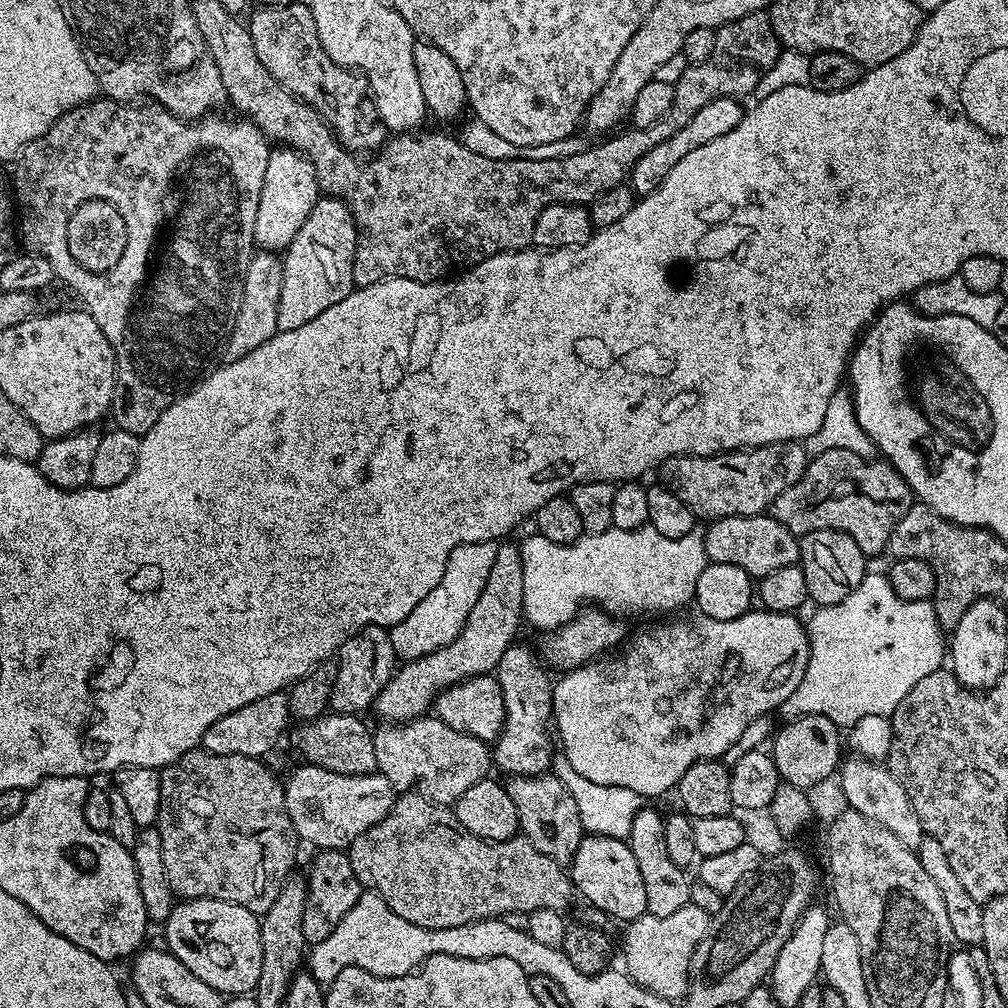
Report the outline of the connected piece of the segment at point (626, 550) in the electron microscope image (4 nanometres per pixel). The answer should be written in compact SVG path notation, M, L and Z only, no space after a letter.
M645 526L642 528L635 528L632 532L630 530L618 530L617 528L611 527L605 530L605 532L594 532L591 534L585 534L583 536L579 536L578 539L573 544L559 544L558 542L550 542L550 538L542 538L539 534L531 534L532 536L528 536L525 540L521 539L519 541L520 546L520 557L522 558L522 566L524 568L532 568L532 586L536 586L536 592L540 592L540 584L536 584L536 582L562 582L562 598L582 598L582 602L578 602L578 606L580 609L583 609L585 606L591 605L595 602L599 607L603 608L605 612L609 614L620 614L616 612L652 612L648 614L664 614L667 608L680 608L683 604L691 605L693 603L694 597L696 595L696 587L698 586L698 577L702 575L702 570L708 565L709 558L706 554L706 546L704 545L704 534L703 531L694 530L690 534L686 534L682 538L678 538L675 540L674 538L662 538L662 534L658 534L658 530L654 530L651 526Z

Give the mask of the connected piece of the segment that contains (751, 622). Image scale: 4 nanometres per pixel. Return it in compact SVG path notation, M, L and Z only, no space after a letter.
M750 610L738 618L719 620L709 616L693 614L685 620L664 620L668 618L652 618L648 628L631 629L622 641L624 652L609 650L601 652L595 660L588 660L578 668L565 671L552 685L552 718L550 731L553 741L558 742L558 754L582 778L590 778L590 782L598 782L598 786L626 786L626 790L634 790L642 798L660 796L663 792L671 793L679 784L682 774L694 766L699 760L719 760L727 757L728 751L736 745L746 731L746 726L754 722L754 718L775 713L798 690L798 682L802 682L802 674L806 674L810 646L808 645L808 629L799 620L799 615L791 612L770 612L767 610Z

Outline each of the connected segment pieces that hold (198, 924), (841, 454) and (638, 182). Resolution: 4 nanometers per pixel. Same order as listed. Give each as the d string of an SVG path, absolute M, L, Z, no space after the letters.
M202 898L201 900L181 899L175 905L168 920L163 921L164 940L167 951L186 966L186 970L198 974L206 986L214 986L221 994L243 996L251 993L258 982L258 974L262 974L262 938L260 922L255 912L246 910L246 906L234 906L234 902L222 902Z
M826 450L811 457L802 478L798 478L790 490L782 490L782 494L778 494L770 509L771 516L782 522L782 526L786 526L786 530L793 532L797 538L814 530L829 528L854 538L865 557L881 555L888 547L894 526L898 526L898 518L912 508L914 497L906 478L902 478L892 464L883 458L868 459L872 458L865 458L861 453L850 450Z
M731 96L709 102L707 106L702 106L702 110L698 110L698 114L694 114L694 118L690 118L690 122L686 122L686 126L682 126L682 130L678 130L678 134L670 134L666 142L658 142L654 150L642 154L642 158L638 158L638 162L632 167L630 177L630 187L637 197L643 198L658 190L666 174L670 174L670 170L674 170L674 166L678 166L678 162L682 162L686 154L698 150L698 146L706 146L706 142L714 142L714 138L722 138L722 134L730 134L730 130L734 130L744 117L745 109L740 108L740 104L739 99Z

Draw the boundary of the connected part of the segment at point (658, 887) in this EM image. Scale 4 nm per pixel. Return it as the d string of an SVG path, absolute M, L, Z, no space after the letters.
M641 806L638 814L634 816L634 826L626 843L631 846L634 858L638 861L642 882L646 882L647 915L666 918L666 914L674 914L682 910L682 906L689 904L693 881L688 880L689 873L670 858L666 847L666 826L662 812L656 808Z

